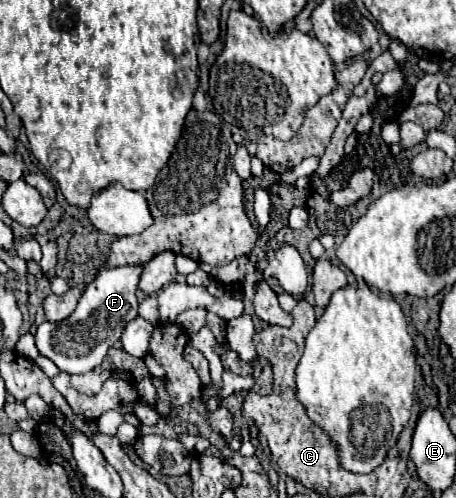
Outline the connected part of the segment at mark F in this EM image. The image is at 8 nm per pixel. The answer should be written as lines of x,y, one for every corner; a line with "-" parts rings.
141,267
103,269
83,291
77,309
59,323
43,321
35,333
35,345
41,355
51,359
61,371
70,375
87,373
101,365
107,349
115,345
125,325
137,317
137,283

